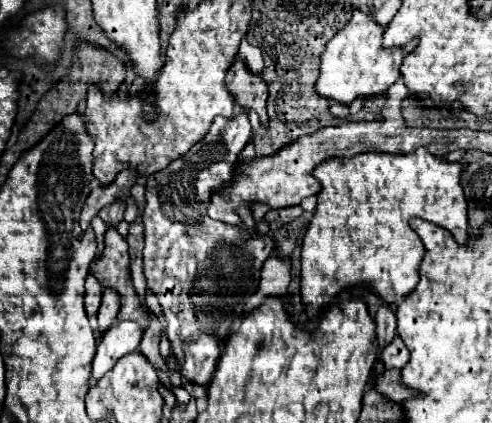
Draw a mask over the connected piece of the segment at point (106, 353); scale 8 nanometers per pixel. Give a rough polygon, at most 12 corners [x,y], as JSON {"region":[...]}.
{"region":[[117,320],[93,358],[99,380],[121,356],[137,350],[143,330]]}

